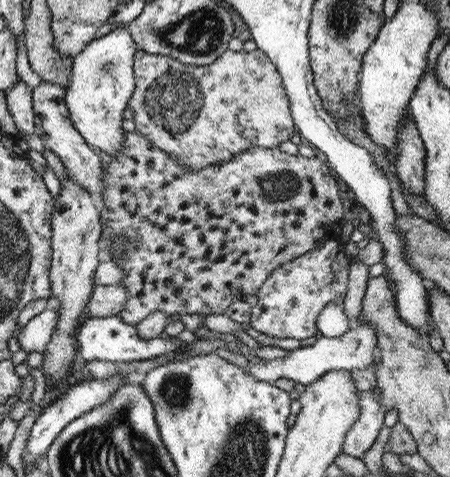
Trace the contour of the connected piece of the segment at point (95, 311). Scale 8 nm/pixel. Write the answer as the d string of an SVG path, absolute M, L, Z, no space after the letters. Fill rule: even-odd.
M119 282L112 285L94 286L83 307L83 311L86 312L86 319L110 317L117 314L122 309L124 298L125 289Z

